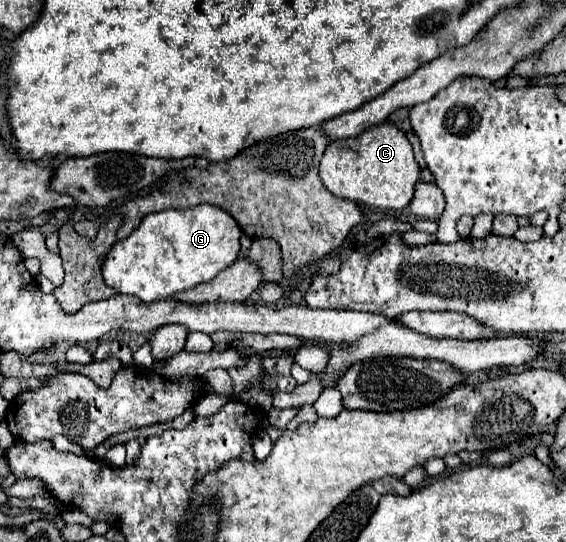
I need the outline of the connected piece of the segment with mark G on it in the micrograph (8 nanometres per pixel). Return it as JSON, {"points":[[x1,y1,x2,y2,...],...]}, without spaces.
{"points":[[198,204,188,210,162,210,150,216,144,216,140,226,124,240,118,240,112,250,108,252,108,258,102,268,102,276,110,288,114,288,118,294,130,294,144,302,156,302,166,300,174,292,188,290,200,282,212,280,218,272,234,264,234,260,240,256,240,226,230,216,230,212,222,210,220,206,210,204]]}

